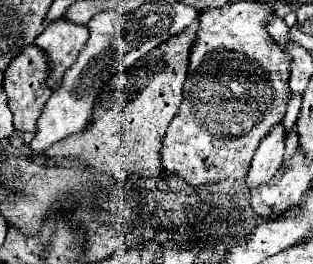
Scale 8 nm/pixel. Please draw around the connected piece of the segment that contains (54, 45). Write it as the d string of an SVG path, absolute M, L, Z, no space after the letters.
M64 17L48 21L44 31L36 37L34 43L48 53L48 59L52 63L52 77L50 77L52 89L60 87L66 67L70 67L78 59L82 47L86 45L86 39L88 39L86 25L68 21Z

